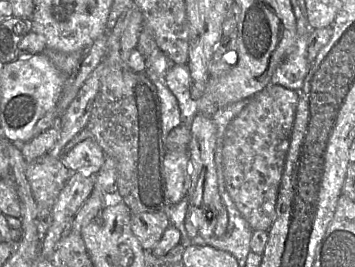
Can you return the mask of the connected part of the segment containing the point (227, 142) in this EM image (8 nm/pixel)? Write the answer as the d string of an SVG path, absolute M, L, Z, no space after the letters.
M270 84L251 98L226 129L223 145L225 187L253 231L268 232L274 222L298 102L296 90Z

